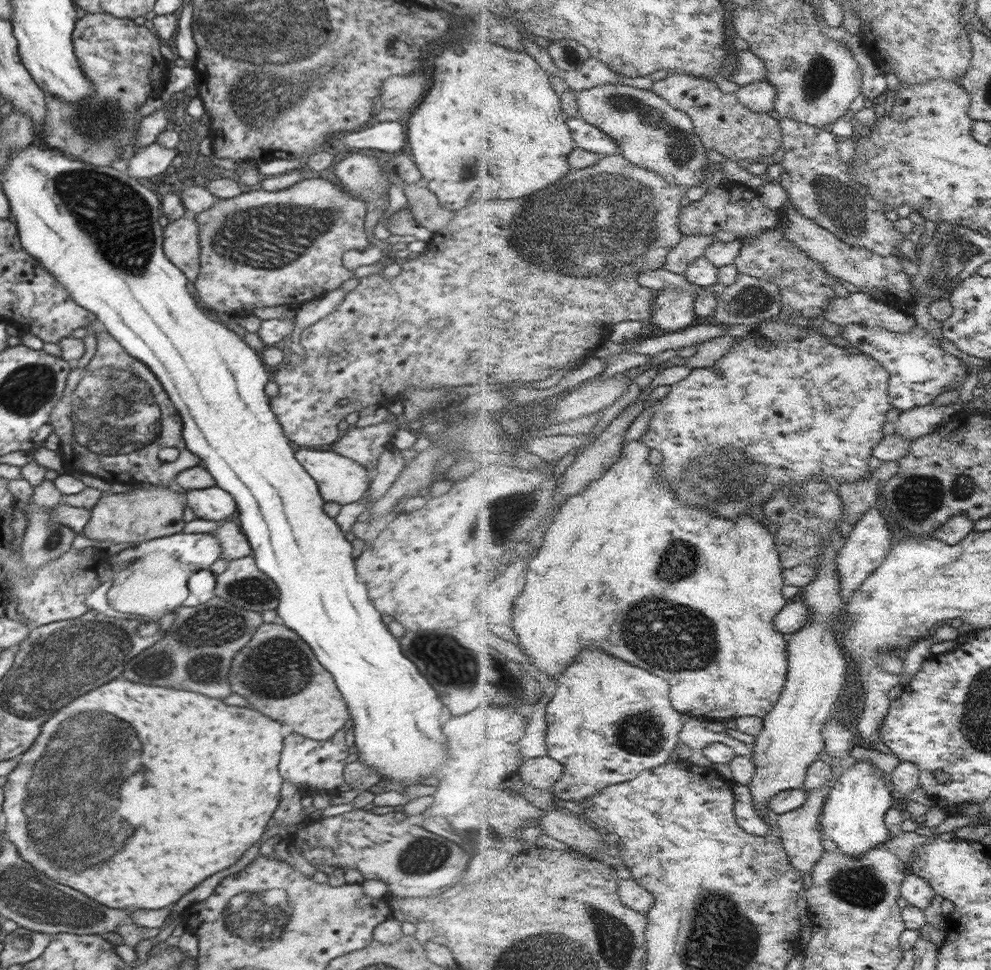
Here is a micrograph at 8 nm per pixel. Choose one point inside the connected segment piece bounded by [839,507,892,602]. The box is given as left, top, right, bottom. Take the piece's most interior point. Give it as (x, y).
(868, 546)

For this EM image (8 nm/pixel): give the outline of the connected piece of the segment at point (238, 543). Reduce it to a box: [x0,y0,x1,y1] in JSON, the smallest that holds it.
[211,519,251,562]

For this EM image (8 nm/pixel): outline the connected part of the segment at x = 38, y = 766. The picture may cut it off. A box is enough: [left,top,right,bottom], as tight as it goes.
[2,674,282,910]

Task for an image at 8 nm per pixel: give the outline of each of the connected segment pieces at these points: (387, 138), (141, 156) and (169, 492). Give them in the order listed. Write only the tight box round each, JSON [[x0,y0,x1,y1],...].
[[334,121,407,152],[127,142,180,181],[83,483,185,544]]

